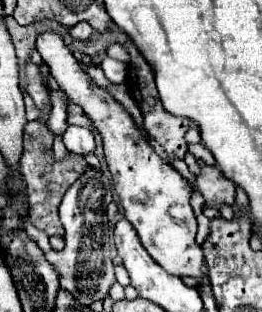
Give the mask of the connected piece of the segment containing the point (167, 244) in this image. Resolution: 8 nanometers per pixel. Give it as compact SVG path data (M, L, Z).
M45 30L37 36L37 50L45 64L51 70L51 76L57 80L59 88L67 94L67 98L83 108L83 112L93 120L97 132L103 136L105 160L115 182L115 192L119 194L123 214L133 224L139 234L143 248L155 258L155 262L173 276L193 276L199 284L201 292L203 284L203 266L205 258L201 246L195 242L197 220L191 210L191 186L189 182L167 164L155 148L141 136L133 118L125 112L125 108L103 88L95 86L91 78L81 70L79 62L67 48L61 36L53 30Z

